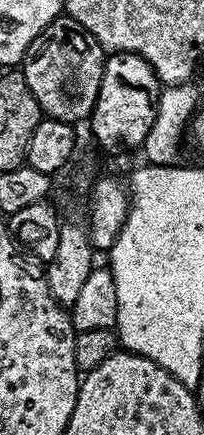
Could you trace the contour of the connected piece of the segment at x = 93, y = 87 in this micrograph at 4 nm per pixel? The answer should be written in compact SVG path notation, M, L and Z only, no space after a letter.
M61 16L53 20L39 36L37 36L30 48L24 54L22 73L26 84L30 84L30 92L38 100L41 111L49 118L57 118L63 122L80 124L80 121L91 119L92 109L98 100L98 88L102 84L102 72L106 61L106 51L98 44L96 37L78 20L67 16Z

